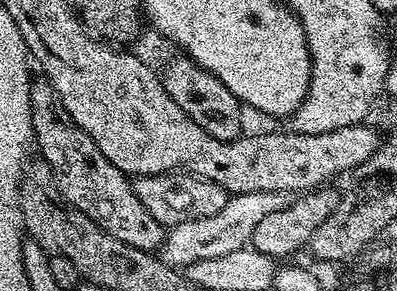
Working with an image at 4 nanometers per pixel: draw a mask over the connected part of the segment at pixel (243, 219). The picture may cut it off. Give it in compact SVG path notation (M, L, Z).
M252 191L235 193L216 211L204 219L188 219L173 226L166 234L166 241L160 250L161 260L167 265L185 267L196 263L198 259L216 259L216 255L229 255L231 251L240 251L250 245L252 231L256 223L262 222L272 211L280 211L290 205L291 198L276 191Z

